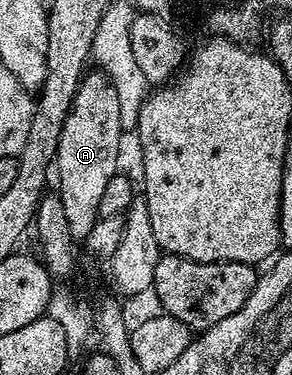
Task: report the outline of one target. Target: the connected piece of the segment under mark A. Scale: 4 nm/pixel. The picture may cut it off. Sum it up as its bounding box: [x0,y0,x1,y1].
[54,71,125,241]

